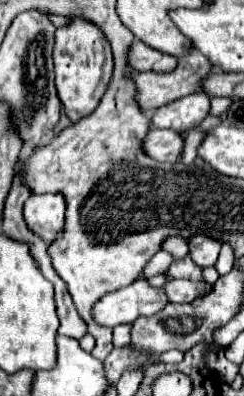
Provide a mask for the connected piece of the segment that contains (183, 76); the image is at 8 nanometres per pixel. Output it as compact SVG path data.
M189 51L187 55L179 57L179 65L175 71L171 73L157 73L157 71L133 71L129 73L129 79L135 83L137 87L137 93L135 93L135 101L137 101L137 107L147 113L147 111L153 111L157 107L163 107L175 99L181 99L183 95L191 95L191 93L197 93L201 89L201 81L209 75L211 71L211 65L209 61L199 53L199 51Z

